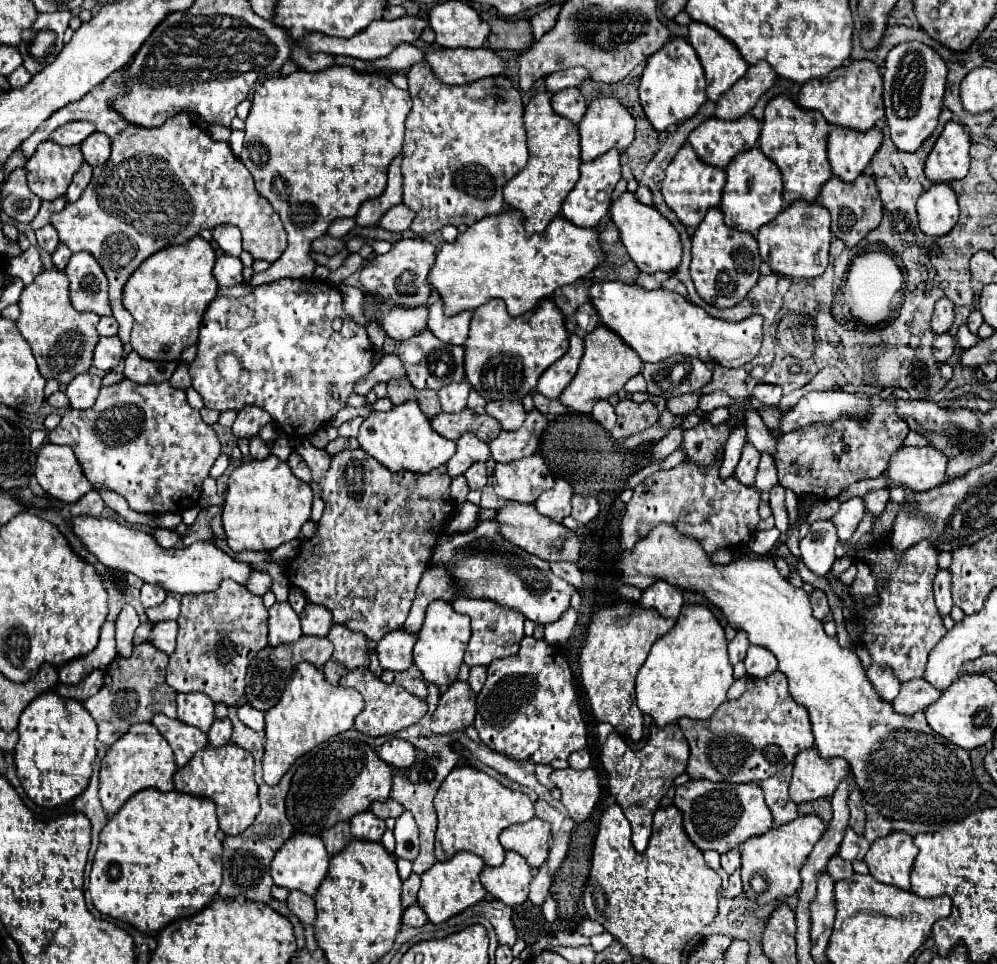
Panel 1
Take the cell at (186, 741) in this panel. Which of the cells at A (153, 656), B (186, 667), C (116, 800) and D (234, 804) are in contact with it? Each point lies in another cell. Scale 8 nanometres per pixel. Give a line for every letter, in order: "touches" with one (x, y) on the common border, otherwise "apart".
A: touches (162, 713)
B: apart
C: touches (167, 742)
D: touches (192, 756)

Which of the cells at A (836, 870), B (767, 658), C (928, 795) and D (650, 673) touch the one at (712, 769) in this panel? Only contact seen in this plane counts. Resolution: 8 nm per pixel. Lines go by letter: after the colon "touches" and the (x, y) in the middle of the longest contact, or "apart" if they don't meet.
A: apart
B: touches (764, 676)
C: touches (799, 704)
D: touches (702, 719)

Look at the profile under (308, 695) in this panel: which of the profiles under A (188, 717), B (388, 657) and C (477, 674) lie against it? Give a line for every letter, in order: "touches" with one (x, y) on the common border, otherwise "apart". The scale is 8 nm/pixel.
A: apart
B: apart
C: apart

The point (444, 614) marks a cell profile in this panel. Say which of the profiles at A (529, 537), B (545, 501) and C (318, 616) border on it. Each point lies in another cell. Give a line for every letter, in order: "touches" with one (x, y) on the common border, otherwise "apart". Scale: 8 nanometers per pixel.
A: apart
B: apart
C: apart

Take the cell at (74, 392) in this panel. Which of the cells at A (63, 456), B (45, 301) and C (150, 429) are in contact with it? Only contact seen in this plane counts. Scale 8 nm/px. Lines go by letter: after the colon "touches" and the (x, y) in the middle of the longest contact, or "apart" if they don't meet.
A: apart
B: touches (77, 375)
C: touches (89, 407)

